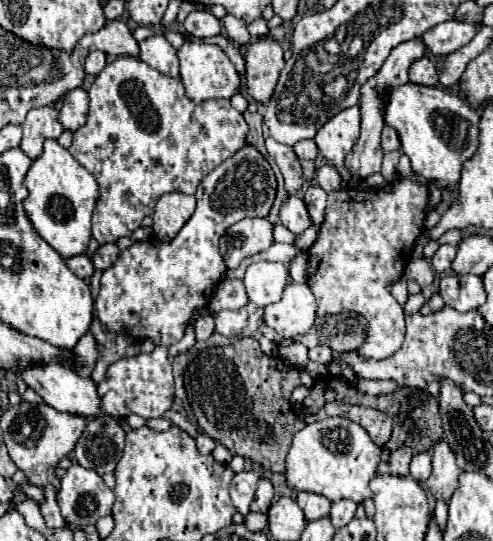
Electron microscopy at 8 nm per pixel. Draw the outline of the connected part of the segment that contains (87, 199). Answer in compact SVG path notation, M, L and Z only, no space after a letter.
M47 139L43 155L31 163L25 175L25 187L29 189L29 197L23 205L37 233L63 259L87 253L89 241L93 237L91 219L95 203L99 199L99 185L95 177L83 165L79 165L65 147L61 147L53 139Z

